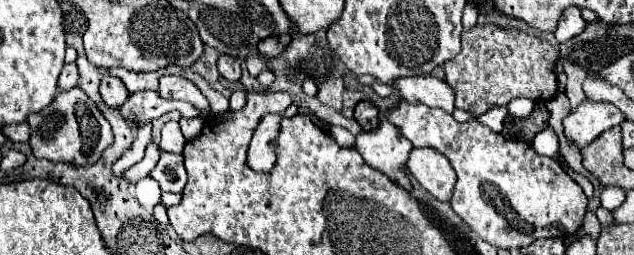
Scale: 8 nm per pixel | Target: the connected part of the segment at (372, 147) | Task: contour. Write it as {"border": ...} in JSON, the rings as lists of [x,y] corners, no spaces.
{"border":[[[387,119],[379,121],[379,127],[369,133],[359,133],[355,137],[355,149],[363,155],[365,163],[373,169],[385,173],[391,181],[411,191],[411,183],[403,173],[409,151],[413,149],[411,141]]]}

